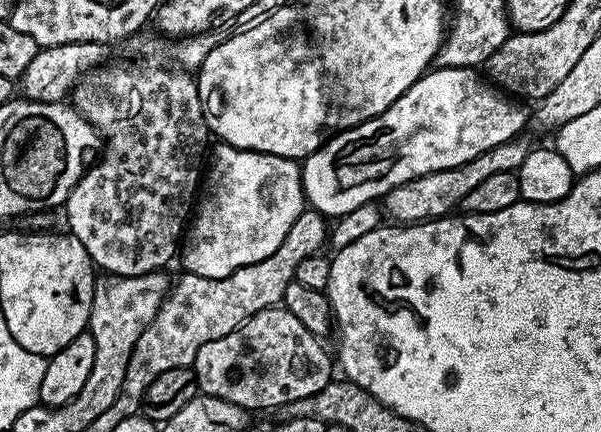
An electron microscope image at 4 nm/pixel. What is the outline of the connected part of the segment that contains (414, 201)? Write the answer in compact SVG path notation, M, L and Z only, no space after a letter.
M519 135L508 143L492 147L492 151L484 151L484 155L476 155L476 159L468 163L460 163L460 167L448 167L444 171L432 171L420 179L412 179L386 193L385 216L399 225L417 225L420 221L433 221L436 217L453 214L461 206L464 195L469 195L475 187L480 187L484 179L492 175L517 171L531 148L532 142L526 138L526 135Z

